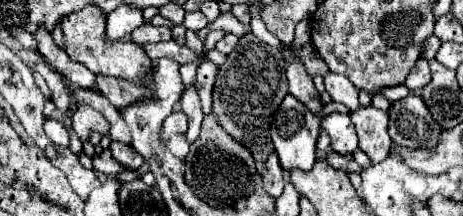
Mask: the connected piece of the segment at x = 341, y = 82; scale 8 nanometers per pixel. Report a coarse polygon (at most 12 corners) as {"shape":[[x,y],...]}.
{"shape":[[328,72],[326,92],[350,112],[360,110],[358,88],[346,76]]}

